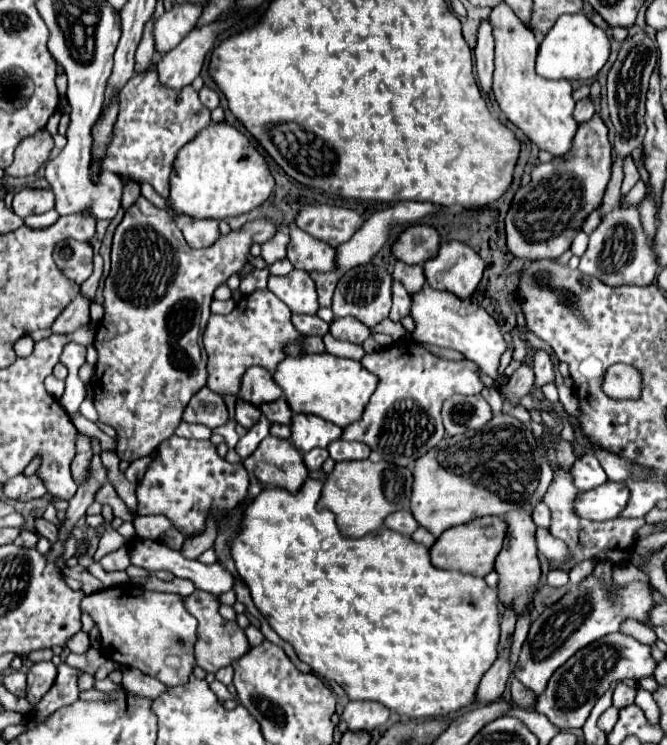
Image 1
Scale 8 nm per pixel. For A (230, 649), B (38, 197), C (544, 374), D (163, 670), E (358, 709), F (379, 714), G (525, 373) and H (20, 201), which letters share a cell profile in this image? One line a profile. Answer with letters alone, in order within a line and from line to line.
A
B H
C
D
E F
G

